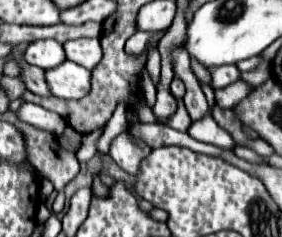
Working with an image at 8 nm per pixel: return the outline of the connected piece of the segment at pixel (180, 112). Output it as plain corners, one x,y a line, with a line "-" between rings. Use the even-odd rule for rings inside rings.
176,98
176,102
178,102
176,112
170,116
170,120
160,122
160,124
166,124
166,126
170,126
170,128
176,128
178,132
186,132
186,130
188,130
188,126
190,126
190,116
188,116
188,112
186,112
186,108
184,108
182,100
178,100
178,98

